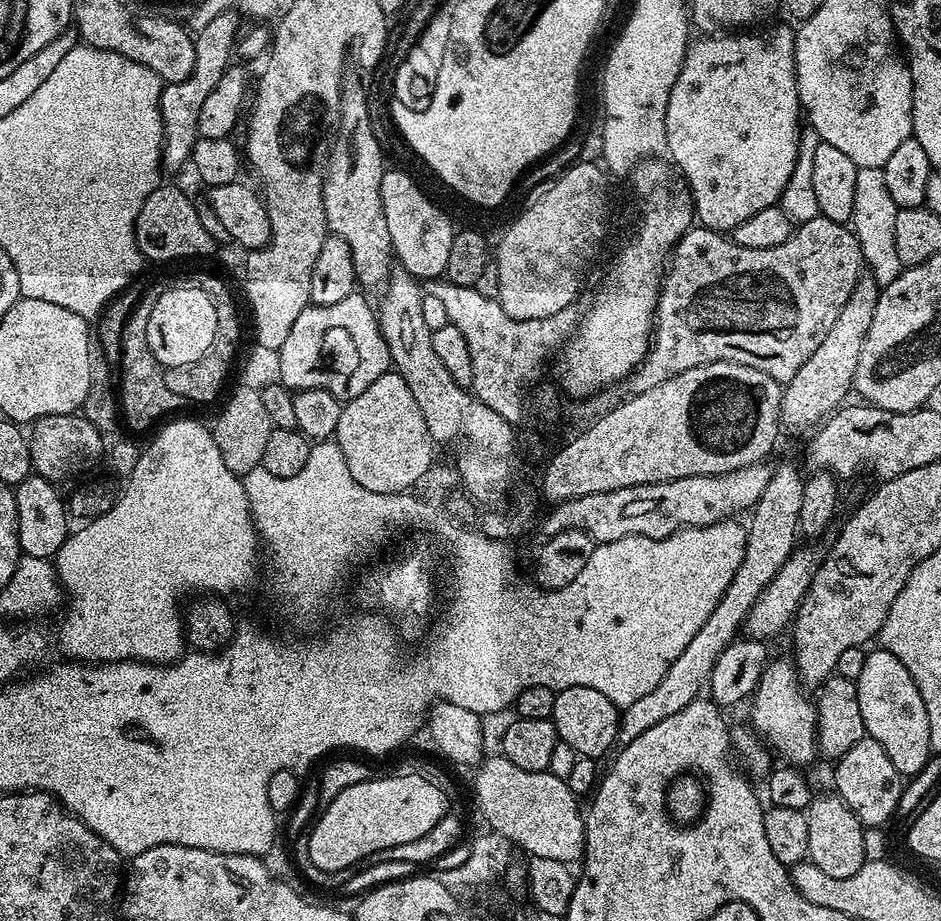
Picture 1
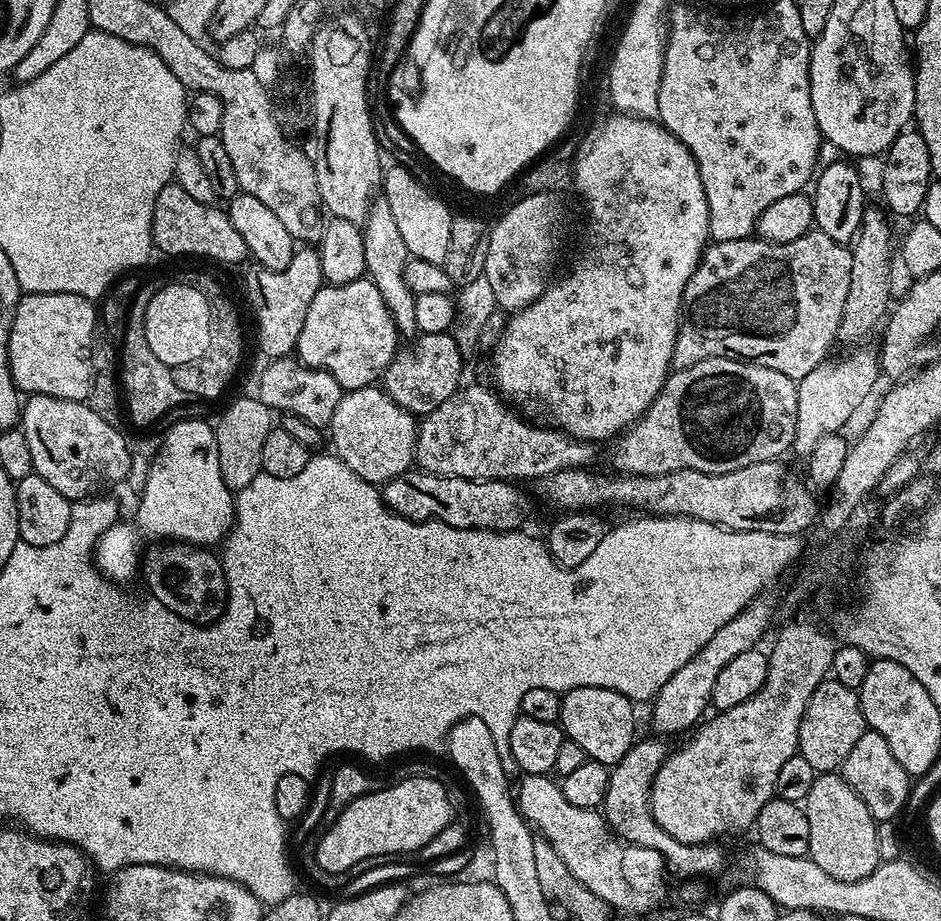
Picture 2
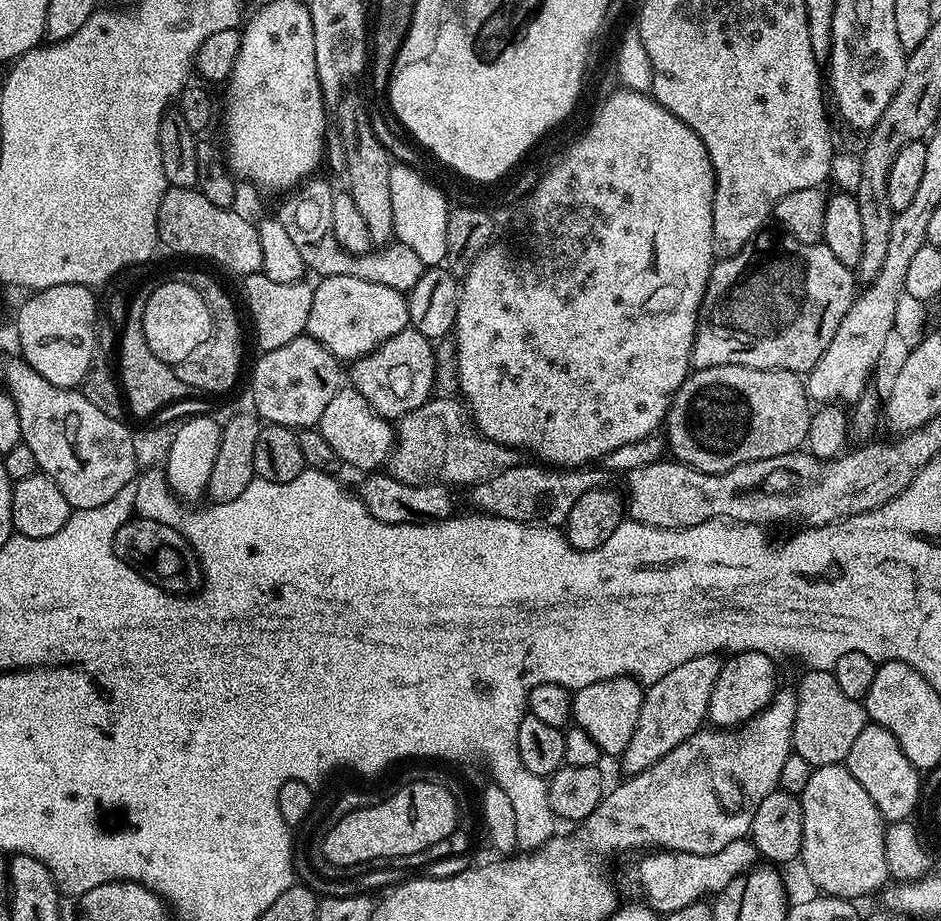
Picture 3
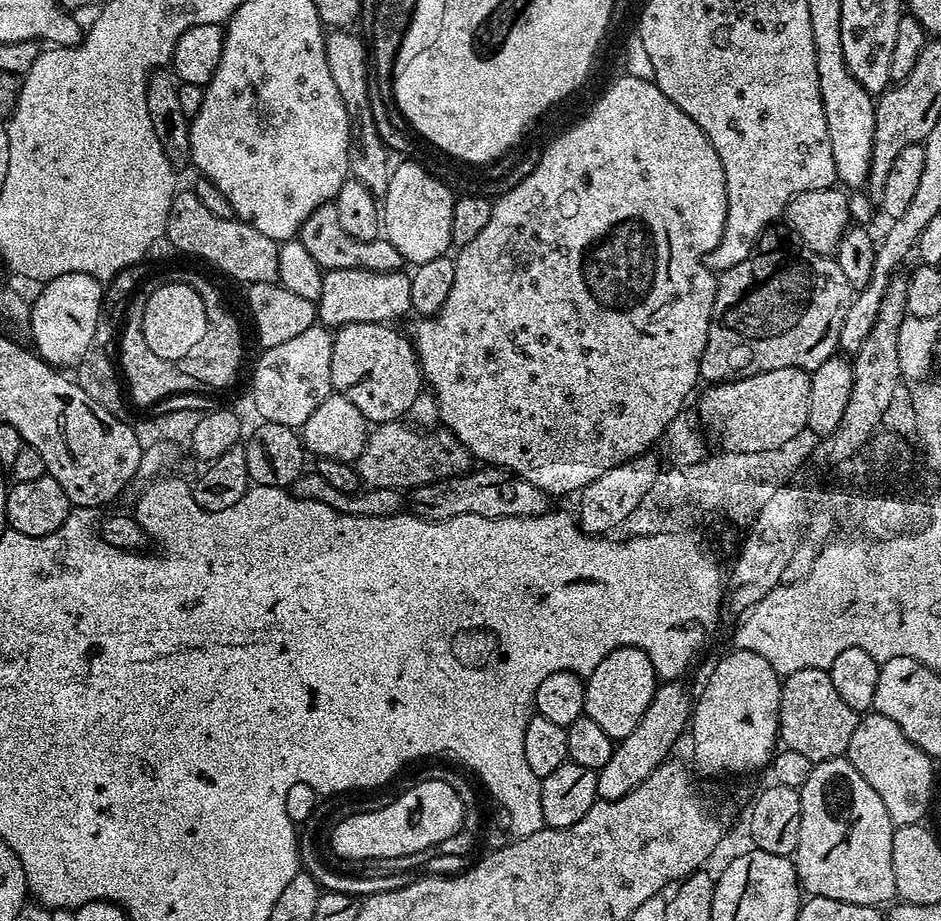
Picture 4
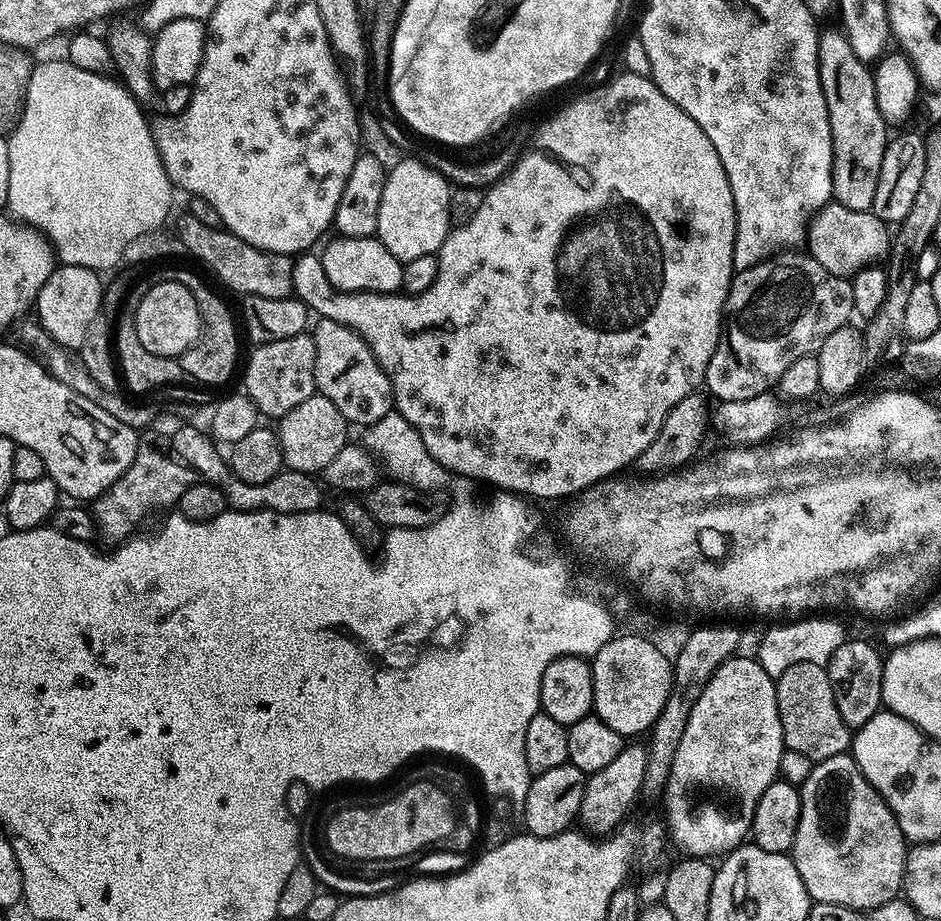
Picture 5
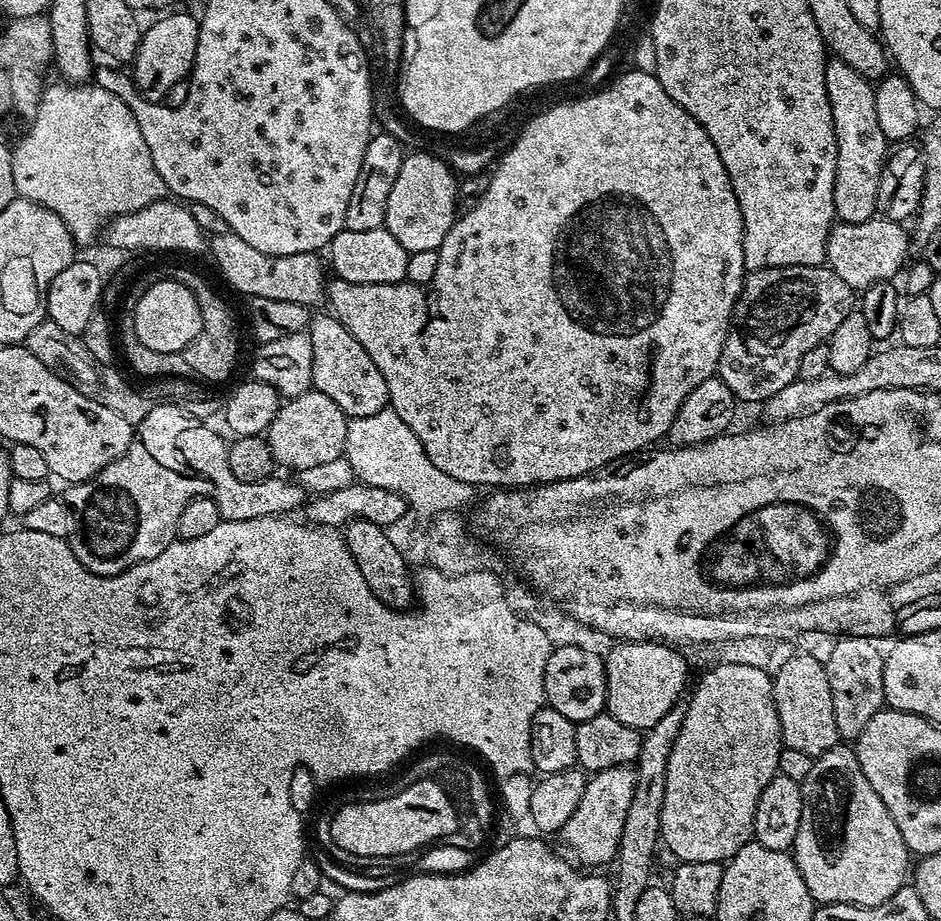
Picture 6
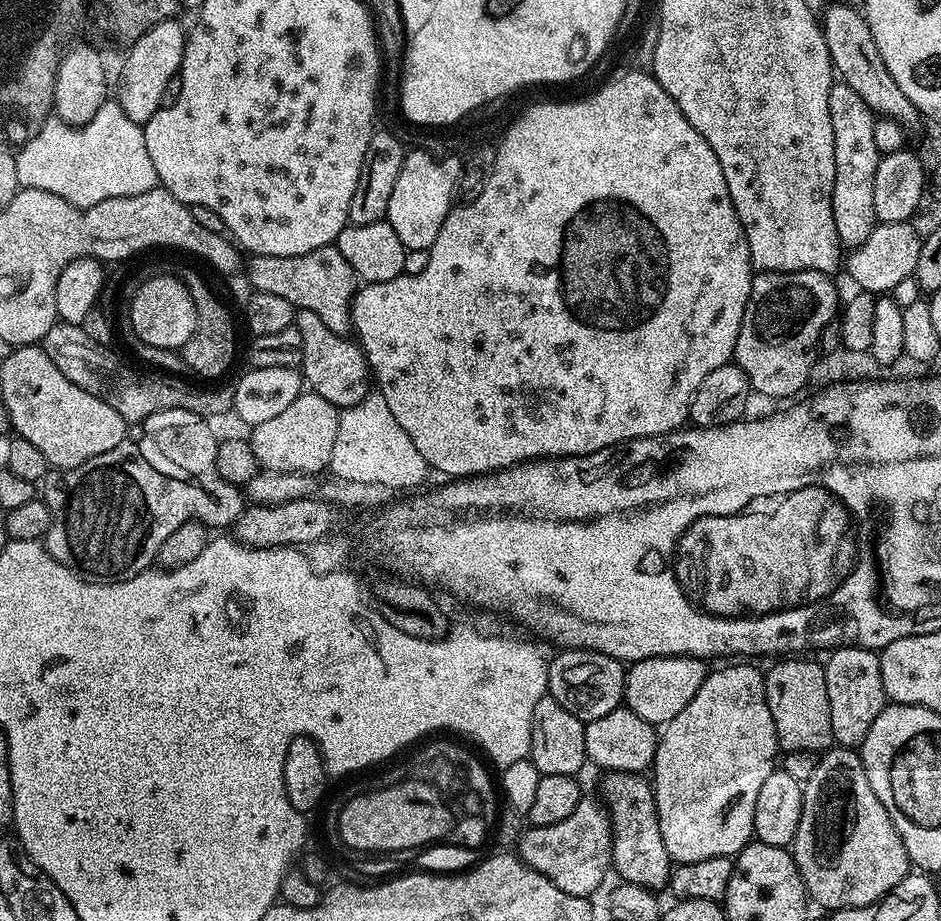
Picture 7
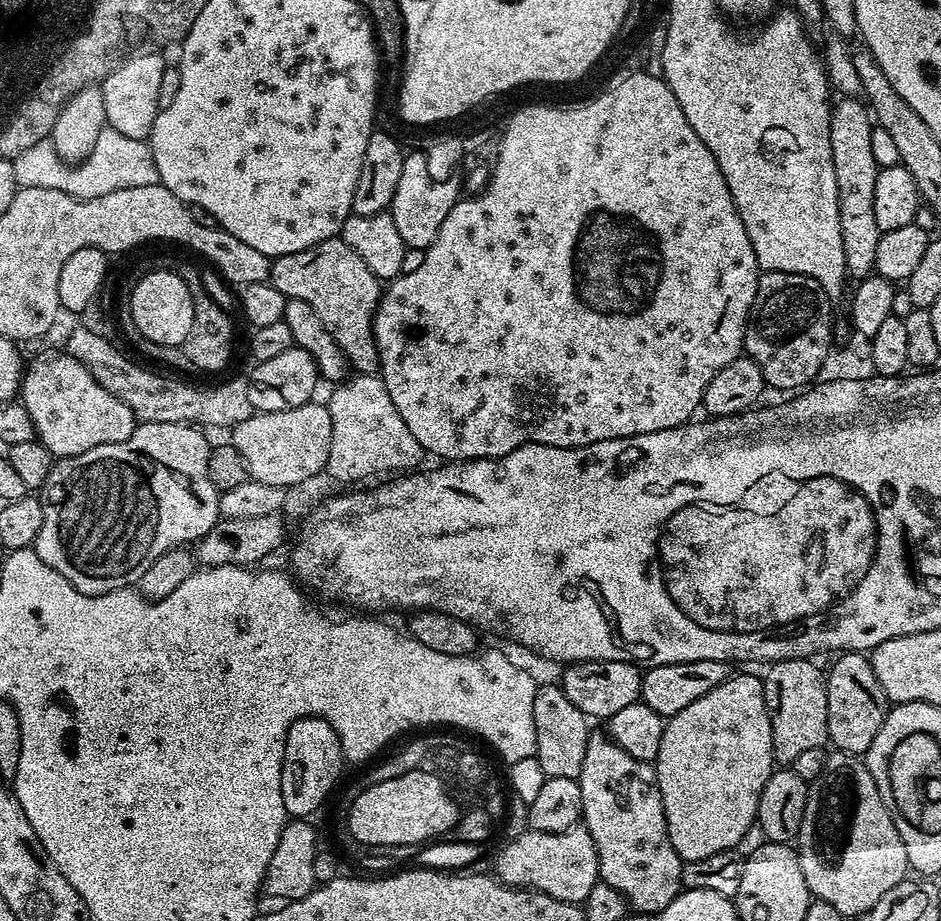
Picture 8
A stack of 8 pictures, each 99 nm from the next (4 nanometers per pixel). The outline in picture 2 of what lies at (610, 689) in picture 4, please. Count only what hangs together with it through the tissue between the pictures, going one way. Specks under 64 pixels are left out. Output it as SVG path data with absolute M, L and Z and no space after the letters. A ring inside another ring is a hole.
M578 686L574 690L563 693L560 697L560 718L559 726L563 730L565 737L578 746L582 746L585 757L589 760L597 760L606 765L617 764L638 739L636 733L636 712L633 701L626 699L618 690L606 690L598 686Z

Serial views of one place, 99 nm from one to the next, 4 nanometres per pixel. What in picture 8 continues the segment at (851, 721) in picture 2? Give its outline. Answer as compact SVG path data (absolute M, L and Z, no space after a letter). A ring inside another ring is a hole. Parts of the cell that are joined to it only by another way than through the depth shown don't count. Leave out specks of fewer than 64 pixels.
M778 660L763 673L764 705L770 718L772 731L772 758L777 765L791 766L794 758L800 757L805 750L824 748L828 739L828 681L825 669L816 662L806 660Z

